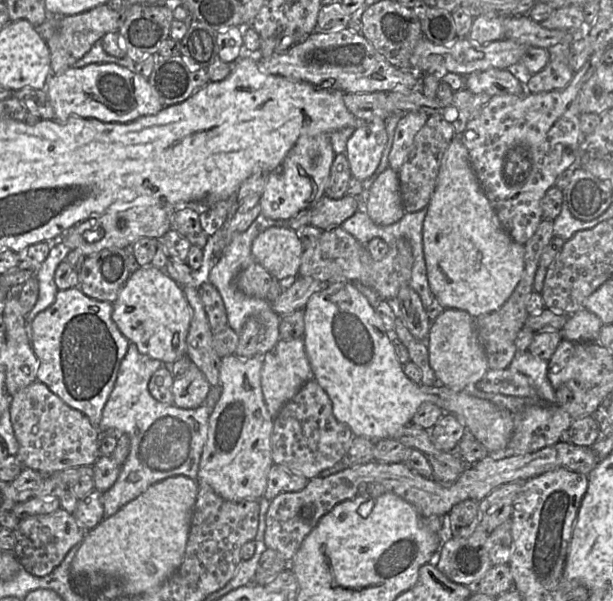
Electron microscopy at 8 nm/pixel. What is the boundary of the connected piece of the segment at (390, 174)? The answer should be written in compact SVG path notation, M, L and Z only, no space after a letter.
M385 169L366 192L365 211L371 220L382 226L398 222L404 215L397 172Z

